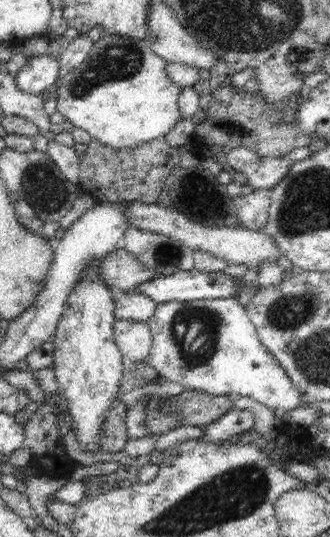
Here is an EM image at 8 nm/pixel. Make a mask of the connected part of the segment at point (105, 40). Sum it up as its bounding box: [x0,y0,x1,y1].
[57,33,182,148]

